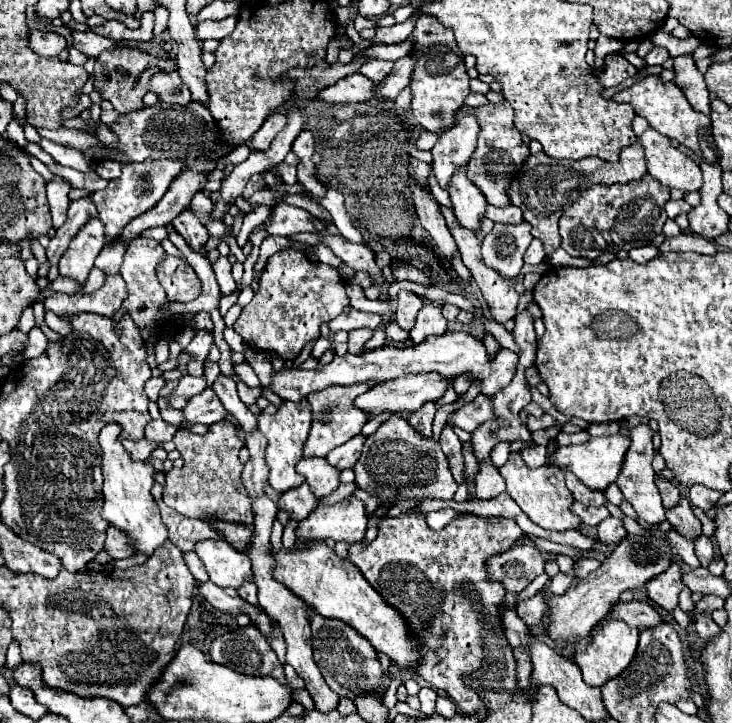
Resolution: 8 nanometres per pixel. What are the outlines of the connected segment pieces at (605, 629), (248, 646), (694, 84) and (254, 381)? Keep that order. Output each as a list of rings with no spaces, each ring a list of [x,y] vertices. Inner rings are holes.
[[[607,618],[599,626],[593,628],[591,644],[587,644],[587,648],[583,652],[575,652],[573,662],[581,668],[585,684],[603,686],[607,680],[619,676],[631,664],[635,650],[637,650],[637,642],[639,642],[637,628],[629,628],[627,624],[623,624],[623,620],[609,620]]]
[[[255,626],[237,628],[213,640],[211,660],[247,676],[271,676],[285,682],[283,666]]]
[[[683,54],[683,56],[673,58],[673,70],[675,70],[675,76],[673,76],[671,82],[683,90],[685,98],[689,100],[689,104],[697,112],[709,116],[711,114],[711,110],[709,110],[709,90],[707,90],[703,74],[695,66],[693,56]]]
[[[233,362],[233,370],[235,370],[235,374],[239,376],[239,380],[241,382],[245,382],[249,388],[255,388],[255,386],[259,386],[259,378],[257,378],[257,374],[253,372],[253,368],[249,366],[249,364],[235,364]]]

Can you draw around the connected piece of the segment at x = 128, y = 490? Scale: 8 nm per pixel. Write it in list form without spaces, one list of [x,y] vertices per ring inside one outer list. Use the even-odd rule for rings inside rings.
[[[111,422],[107,424],[99,434],[99,446],[103,456],[103,510],[101,516],[111,524],[121,528],[131,542],[135,544],[137,552],[141,554],[153,554],[155,548],[159,548],[167,540],[167,528],[161,522],[159,506],[155,498],[151,496],[151,488],[155,484],[155,468],[151,462],[135,462],[119,440],[121,428],[119,424]]]

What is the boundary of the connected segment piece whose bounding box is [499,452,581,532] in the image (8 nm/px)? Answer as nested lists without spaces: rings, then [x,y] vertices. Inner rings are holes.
[[[511,452],[509,460],[499,468],[499,472],[507,482],[507,494],[519,504],[519,508],[537,526],[547,528],[547,530],[555,530],[555,532],[575,530],[581,526],[581,520],[569,510],[569,506],[573,504],[573,498],[571,498],[571,492],[565,488],[565,480],[563,480],[561,470],[555,470],[551,466],[527,468],[527,464],[521,458],[521,452]],[[551,476],[555,476],[555,478],[551,480]]]

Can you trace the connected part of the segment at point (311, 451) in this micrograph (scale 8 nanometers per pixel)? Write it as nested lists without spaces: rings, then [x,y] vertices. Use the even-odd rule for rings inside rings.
[[[351,384],[351,386],[331,386],[325,388],[323,392],[315,392],[311,396],[307,396],[311,410],[313,410],[313,426],[309,432],[309,440],[305,444],[305,456],[327,456],[329,450],[337,448],[339,444],[345,444],[347,440],[351,440],[353,436],[361,434],[363,424],[369,420],[367,412],[355,408],[353,400],[361,394],[371,390],[375,384]],[[331,410],[329,414],[323,414]]]

